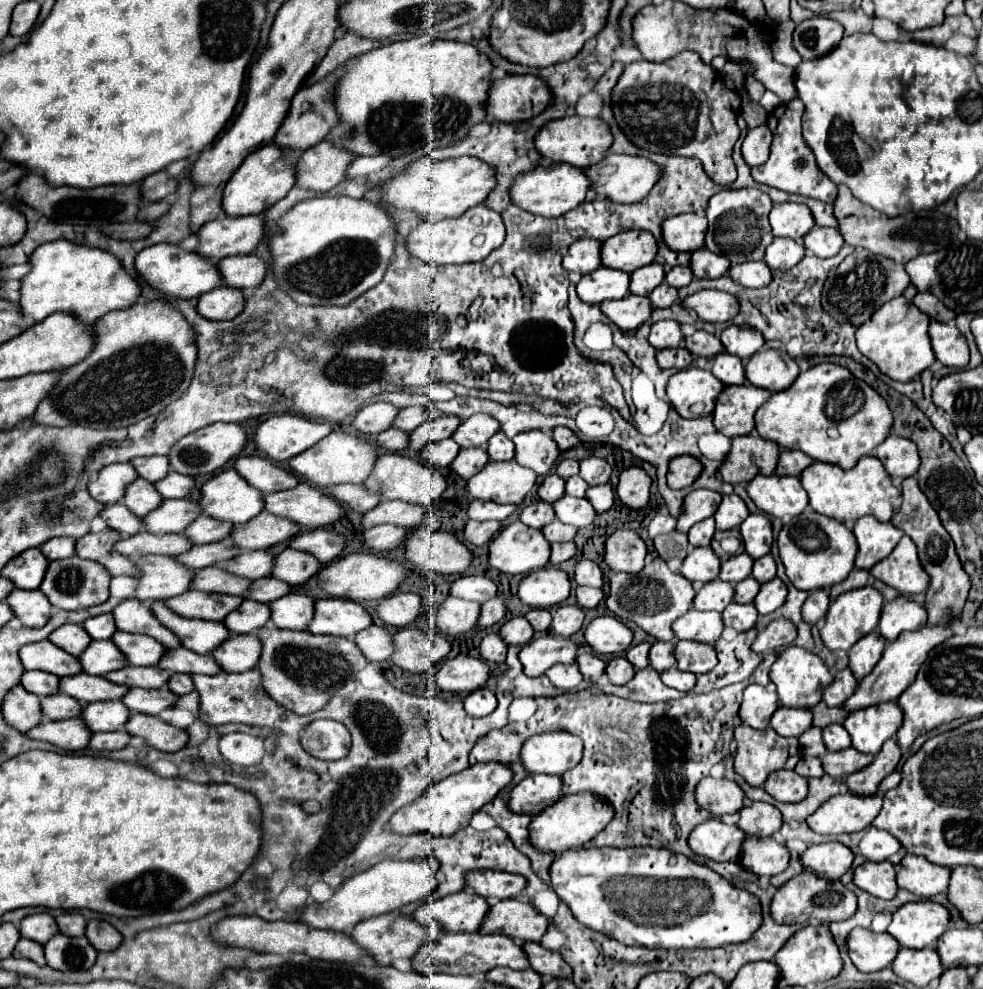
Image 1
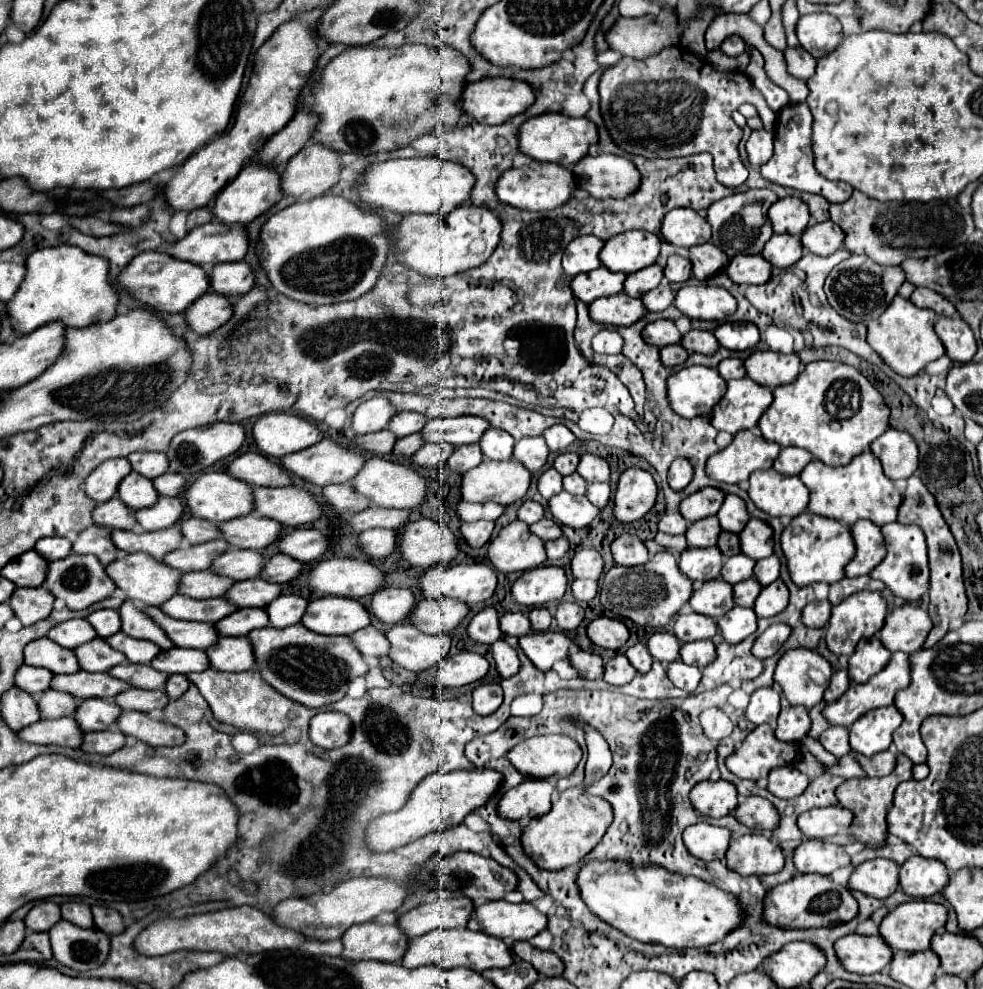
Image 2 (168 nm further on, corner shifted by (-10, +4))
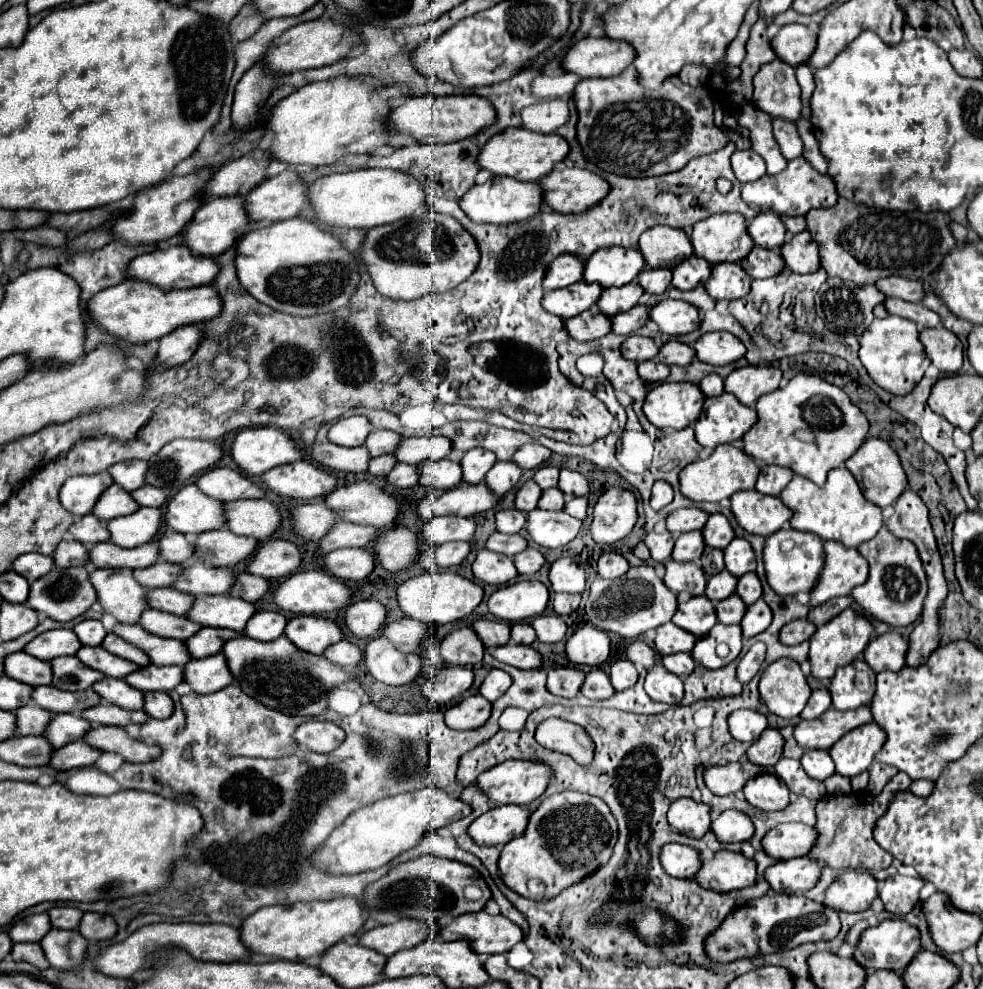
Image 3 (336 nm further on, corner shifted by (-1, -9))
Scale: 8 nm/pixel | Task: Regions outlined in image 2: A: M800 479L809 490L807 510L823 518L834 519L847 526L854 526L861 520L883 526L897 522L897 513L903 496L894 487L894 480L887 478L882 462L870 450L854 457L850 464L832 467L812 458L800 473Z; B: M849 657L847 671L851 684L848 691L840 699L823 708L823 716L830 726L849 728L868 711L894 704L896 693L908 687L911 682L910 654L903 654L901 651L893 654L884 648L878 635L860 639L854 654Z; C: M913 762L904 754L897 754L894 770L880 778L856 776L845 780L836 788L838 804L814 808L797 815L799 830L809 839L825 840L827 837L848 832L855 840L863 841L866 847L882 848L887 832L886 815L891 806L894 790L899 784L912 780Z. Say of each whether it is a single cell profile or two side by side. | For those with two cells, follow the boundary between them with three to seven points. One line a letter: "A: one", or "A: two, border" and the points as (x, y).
A: one
B: two, border (892, 653), (883, 667), (864, 682), (851, 682)
C: two, border (838, 805), (844, 806), (853, 815), (848, 831)

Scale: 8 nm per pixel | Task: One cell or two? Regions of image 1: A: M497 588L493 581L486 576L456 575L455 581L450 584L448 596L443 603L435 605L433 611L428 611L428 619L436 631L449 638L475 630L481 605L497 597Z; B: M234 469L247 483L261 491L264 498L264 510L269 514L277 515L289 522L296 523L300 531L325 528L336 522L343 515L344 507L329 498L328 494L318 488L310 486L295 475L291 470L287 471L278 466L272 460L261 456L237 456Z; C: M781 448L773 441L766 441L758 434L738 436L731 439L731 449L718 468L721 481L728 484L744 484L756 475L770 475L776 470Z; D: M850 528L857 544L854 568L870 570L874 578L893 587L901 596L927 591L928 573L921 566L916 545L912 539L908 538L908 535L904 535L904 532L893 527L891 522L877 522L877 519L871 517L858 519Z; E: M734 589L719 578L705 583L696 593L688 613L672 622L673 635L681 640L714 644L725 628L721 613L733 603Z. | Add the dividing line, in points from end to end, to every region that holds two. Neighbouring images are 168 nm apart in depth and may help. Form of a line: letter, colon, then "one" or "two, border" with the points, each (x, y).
A: two, border (449, 596), (472, 600), (480, 606)
B: two, border (302, 481), (291, 488), (263, 494)
C: one
D: two, border (903, 534), (892, 550), (870, 569)
E: two, border (692, 608), (712, 610), (720, 614)

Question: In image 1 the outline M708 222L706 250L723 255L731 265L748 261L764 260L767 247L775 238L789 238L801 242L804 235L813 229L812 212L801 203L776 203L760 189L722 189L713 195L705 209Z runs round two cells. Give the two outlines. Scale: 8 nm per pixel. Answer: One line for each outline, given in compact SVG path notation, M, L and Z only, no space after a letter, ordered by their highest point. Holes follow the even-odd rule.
M756 187L722 189L712 196L705 209L708 230L704 247L711 253L723 255L731 265L764 260L767 247L775 239L769 222L772 206L773 201L767 193Z
M796 202L773 204L769 213L769 222L772 236L799 242L815 226L809 207Z

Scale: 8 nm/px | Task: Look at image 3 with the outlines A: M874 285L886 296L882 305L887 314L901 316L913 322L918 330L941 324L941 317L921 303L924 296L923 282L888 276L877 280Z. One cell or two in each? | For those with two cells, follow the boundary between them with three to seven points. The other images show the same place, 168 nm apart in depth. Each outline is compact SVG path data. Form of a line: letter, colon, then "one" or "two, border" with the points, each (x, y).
A: two, border (886, 297), (898, 297), (920, 303)

